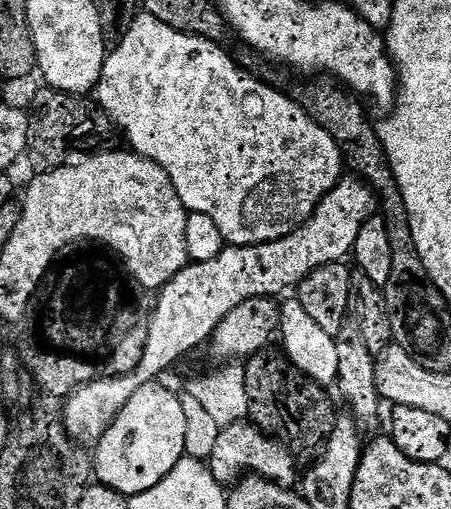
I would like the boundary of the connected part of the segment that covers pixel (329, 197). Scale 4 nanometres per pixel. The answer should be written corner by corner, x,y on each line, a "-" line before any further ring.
342,176
335,184
335,188
331,188
331,192
323,196
323,200
315,208
310,218
300,223
287,236
258,246
226,245
219,252
219,256
215,256
215,260
190,261
170,282
161,287
156,295
158,298
157,303
153,306
153,315
150,316
149,322
147,321
143,356
139,364
135,364
133,371
124,374
121,378
101,376
98,382
87,384
85,382
77,386
73,393
64,399
63,425
70,438
78,444
100,442
107,428
117,419
119,412
127,404
127,400
131,400
131,396
135,396
139,388
160,379
162,377
160,374
164,370
171,369
180,358
185,357
191,350
197,349
205,340
207,342
212,339
216,327
239,304
252,298
276,299
277,294
283,293
284,290
292,291
296,288
307,276
311,276
311,272
315,272
315,268
345,262
352,255
355,240
359,240
359,228
363,228
363,224
367,224
367,220
374,217
374,214
375,195
373,191
356,176

